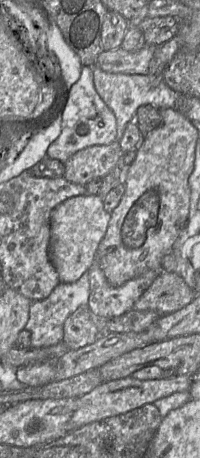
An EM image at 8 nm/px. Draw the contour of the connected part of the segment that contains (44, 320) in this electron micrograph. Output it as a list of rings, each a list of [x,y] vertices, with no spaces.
[[[89,273],[74,283],[60,282],[44,300],[33,301],[25,330],[31,334],[31,347],[44,348],[58,344],[64,335],[64,322],[80,307],[88,307]]]

